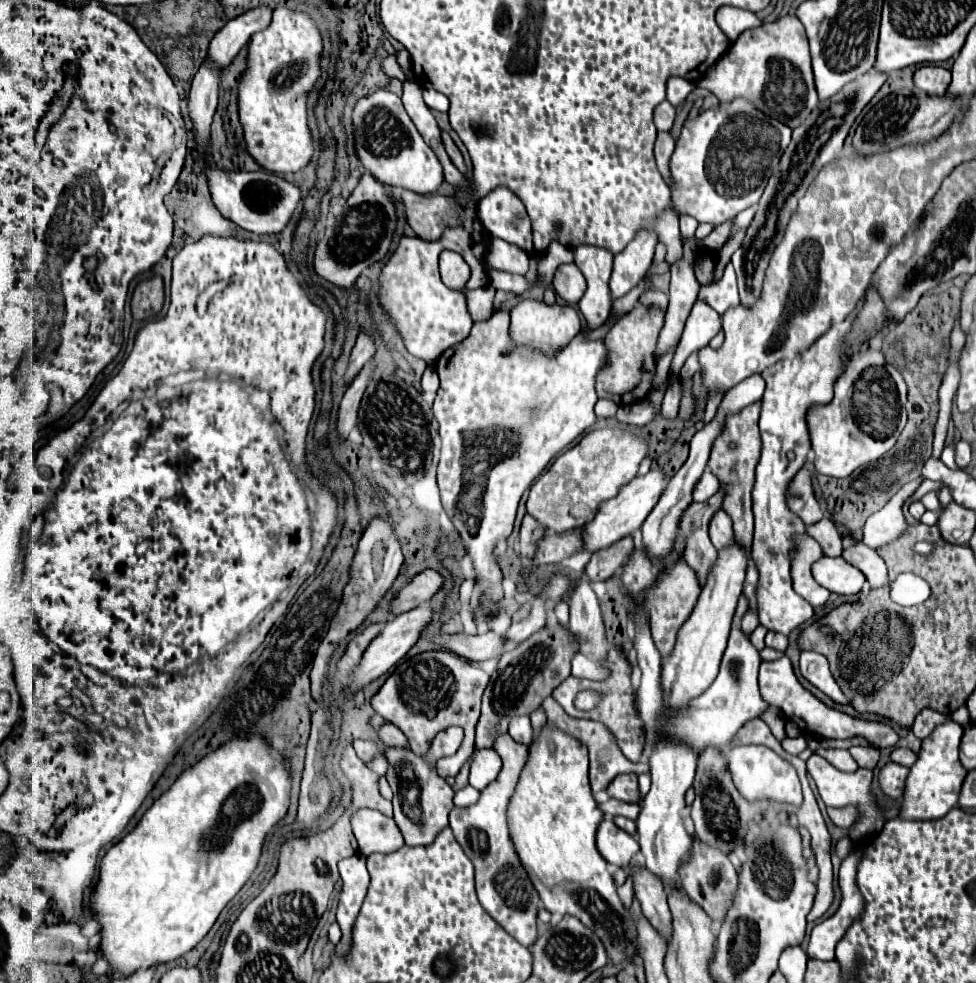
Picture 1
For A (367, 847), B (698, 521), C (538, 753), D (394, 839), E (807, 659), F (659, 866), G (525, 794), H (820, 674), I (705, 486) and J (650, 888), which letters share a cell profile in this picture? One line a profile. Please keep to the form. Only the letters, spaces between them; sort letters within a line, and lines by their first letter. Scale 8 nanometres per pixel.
A D
B
C G
E H
F
I
J

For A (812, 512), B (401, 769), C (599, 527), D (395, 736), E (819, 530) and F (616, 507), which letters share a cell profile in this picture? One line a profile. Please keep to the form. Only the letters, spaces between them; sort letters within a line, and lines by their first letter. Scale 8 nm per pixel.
A
B
C F
D
E

